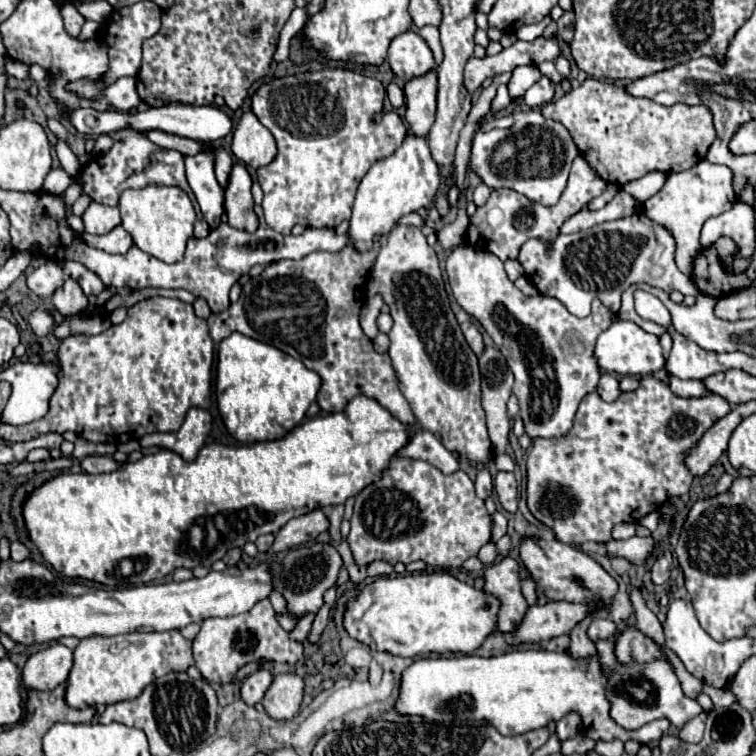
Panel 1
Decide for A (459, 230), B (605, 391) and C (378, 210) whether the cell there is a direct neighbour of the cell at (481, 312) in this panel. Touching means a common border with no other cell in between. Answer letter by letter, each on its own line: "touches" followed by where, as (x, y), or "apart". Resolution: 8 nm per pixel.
A: touches (454, 247)
B: touches (598, 381)
C: apart

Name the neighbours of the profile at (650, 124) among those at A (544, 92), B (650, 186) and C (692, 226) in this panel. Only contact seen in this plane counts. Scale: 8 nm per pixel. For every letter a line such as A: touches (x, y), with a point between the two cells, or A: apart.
A: touches (546, 103)
B: touches (644, 175)
C: touches (689, 168)

